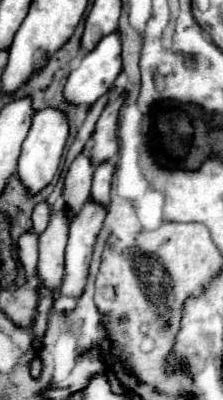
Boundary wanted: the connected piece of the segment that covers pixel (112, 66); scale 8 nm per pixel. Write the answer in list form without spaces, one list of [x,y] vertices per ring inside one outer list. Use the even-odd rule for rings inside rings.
[[[113,32],[105,36],[89,54],[83,56],[79,68],[71,70],[63,88],[67,104],[93,106],[103,94],[113,88],[117,74],[121,72],[121,40]]]

